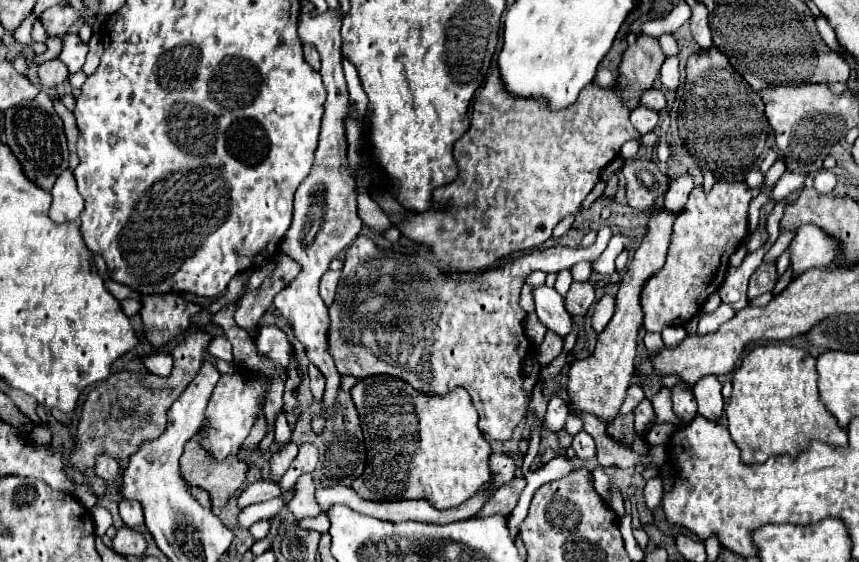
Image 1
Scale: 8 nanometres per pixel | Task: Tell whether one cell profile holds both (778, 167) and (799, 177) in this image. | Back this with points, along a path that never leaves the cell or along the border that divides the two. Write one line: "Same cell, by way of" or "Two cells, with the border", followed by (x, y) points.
Two cells, with the border (773, 187), (775, 187), (775, 184), (777, 184), (777, 182), (781, 179), (781, 176), (786, 172), (786, 169)

